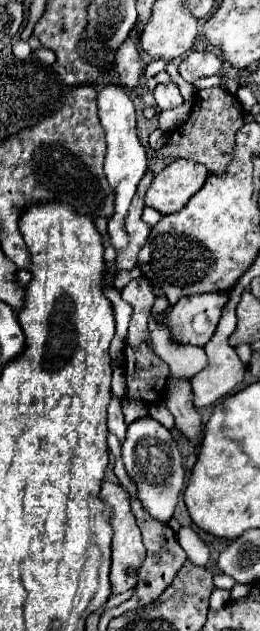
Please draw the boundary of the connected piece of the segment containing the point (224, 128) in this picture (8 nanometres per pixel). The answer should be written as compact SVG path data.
M206 88L196 94L196 102L192 106L194 122L186 120L182 126L170 132L166 144L156 150L156 160L162 158L190 158L208 168L212 174L222 174L234 160L234 146L236 146L236 132L244 126L244 110L242 104L234 94L224 88Z

